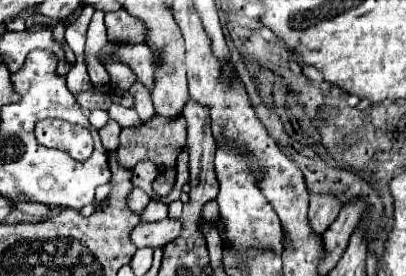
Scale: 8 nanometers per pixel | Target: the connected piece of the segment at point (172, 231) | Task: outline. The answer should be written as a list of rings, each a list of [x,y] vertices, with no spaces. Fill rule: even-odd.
[[[162,219],[156,223],[138,223],[130,233],[130,239],[136,247],[164,247],[166,243],[174,241],[182,231],[180,219]]]

